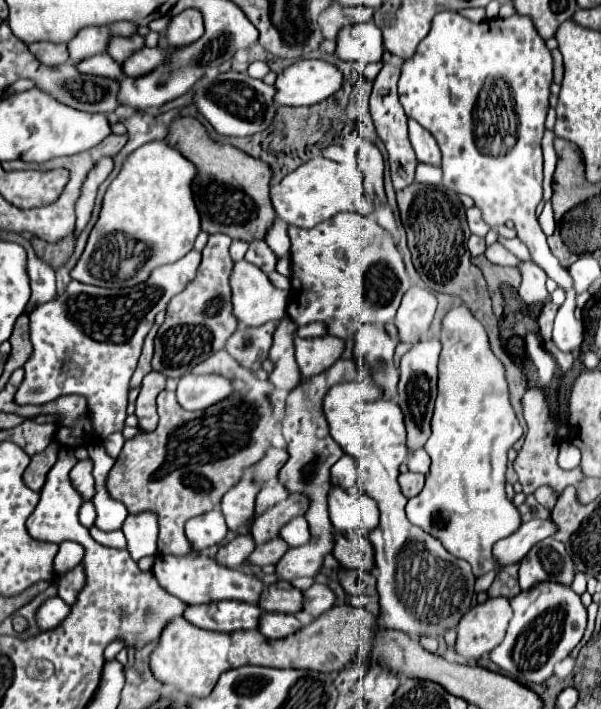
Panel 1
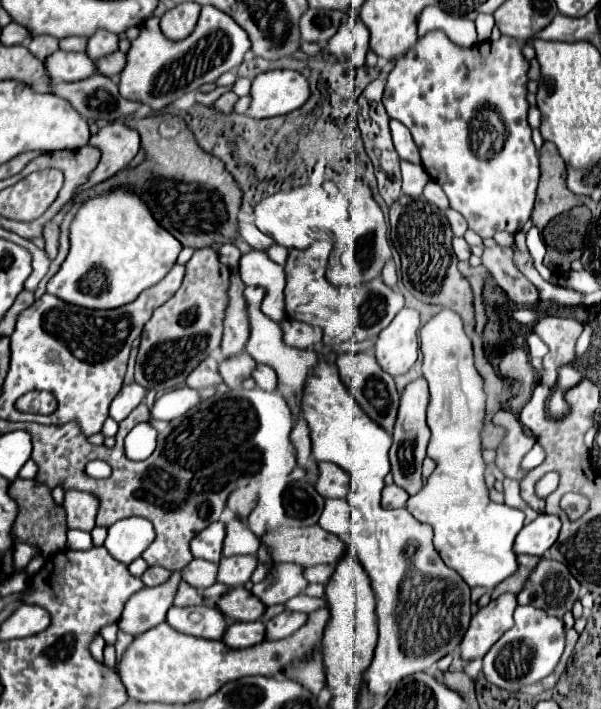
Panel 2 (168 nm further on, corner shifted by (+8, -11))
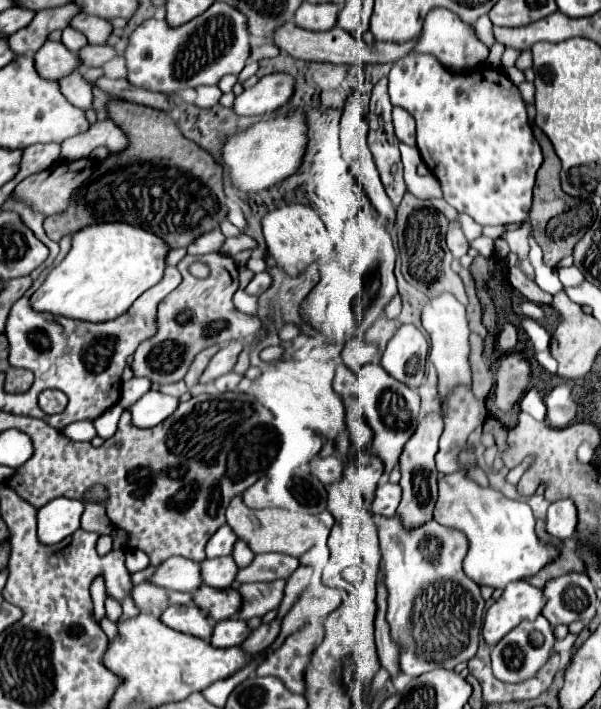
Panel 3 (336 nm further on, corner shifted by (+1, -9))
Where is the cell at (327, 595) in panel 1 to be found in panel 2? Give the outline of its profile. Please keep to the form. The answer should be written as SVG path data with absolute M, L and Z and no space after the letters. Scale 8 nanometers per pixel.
M282 612L266 622L266 638L264 640L280 640L290 636L300 628L300 624L306 622L306 614L300 612Z

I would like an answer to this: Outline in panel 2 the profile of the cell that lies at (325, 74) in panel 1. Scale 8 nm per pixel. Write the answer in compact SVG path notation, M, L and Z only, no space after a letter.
M270 70L252 80L250 118L274 118L300 108L310 96L308 82L294 70Z

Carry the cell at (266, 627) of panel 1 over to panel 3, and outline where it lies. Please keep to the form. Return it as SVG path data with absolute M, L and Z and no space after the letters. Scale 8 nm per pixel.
M231 618L227 622L217 622L213 636L211 636L211 644L217 648L241 646L251 636L251 632L253 630L247 626L247 620L243 618Z

